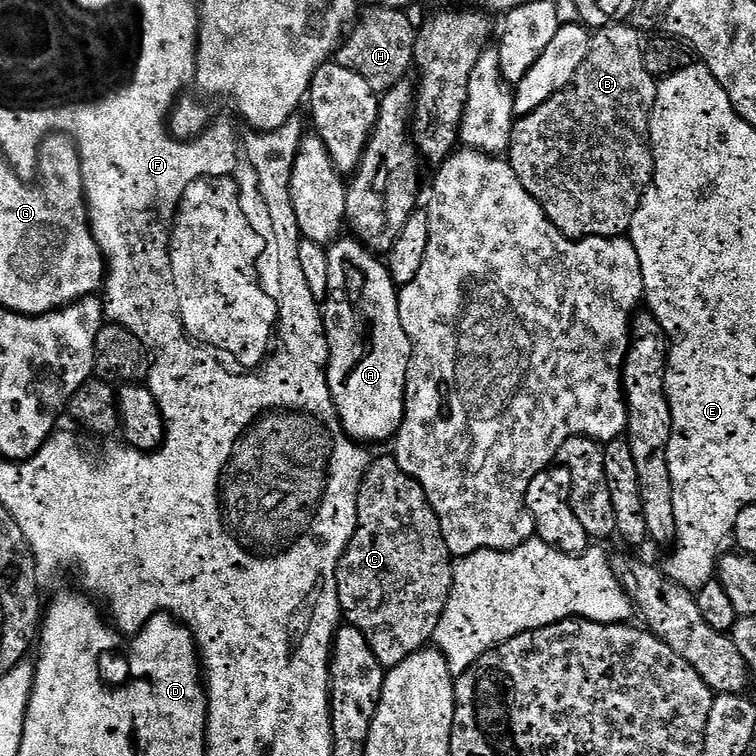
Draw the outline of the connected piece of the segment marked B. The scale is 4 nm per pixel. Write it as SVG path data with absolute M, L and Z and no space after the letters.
M621 22L611 24L605 28L595 29L591 33L592 41L590 50L586 54L586 62L578 66L578 74L569 84L558 94L554 94L538 110L531 112L529 116L521 116L512 126L512 146L510 149L510 163L513 170L518 174L522 186L536 199L542 206L542 210L550 218L550 222L558 229L562 235L570 236L574 240L584 240L587 236L606 236L609 238L620 238L632 227L632 219L640 205L640 199L644 196L652 182L652 175L656 169L656 163L652 157L652 142L648 135L650 122L652 121L652 111L656 101L657 77L652 75L652 71L646 66L646 40L643 40L641 29L632 27L631 23Z

